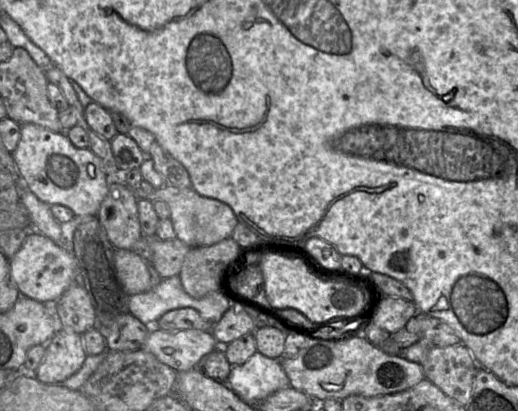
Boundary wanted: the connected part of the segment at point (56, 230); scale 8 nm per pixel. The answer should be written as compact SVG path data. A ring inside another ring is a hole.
M28 187L18 188L18 196L28 211L32 231L50 238L63 249L73 253L73 242L63 237L61 224L54 218L51 205L39 200Z

